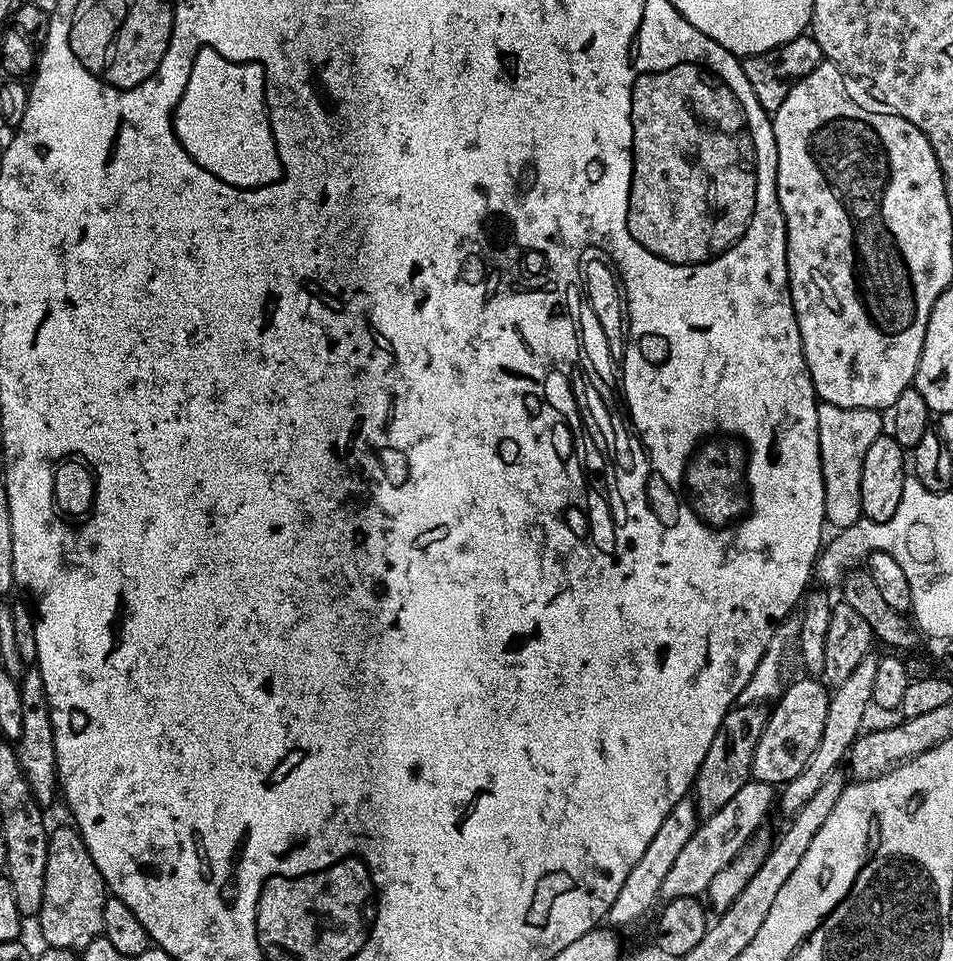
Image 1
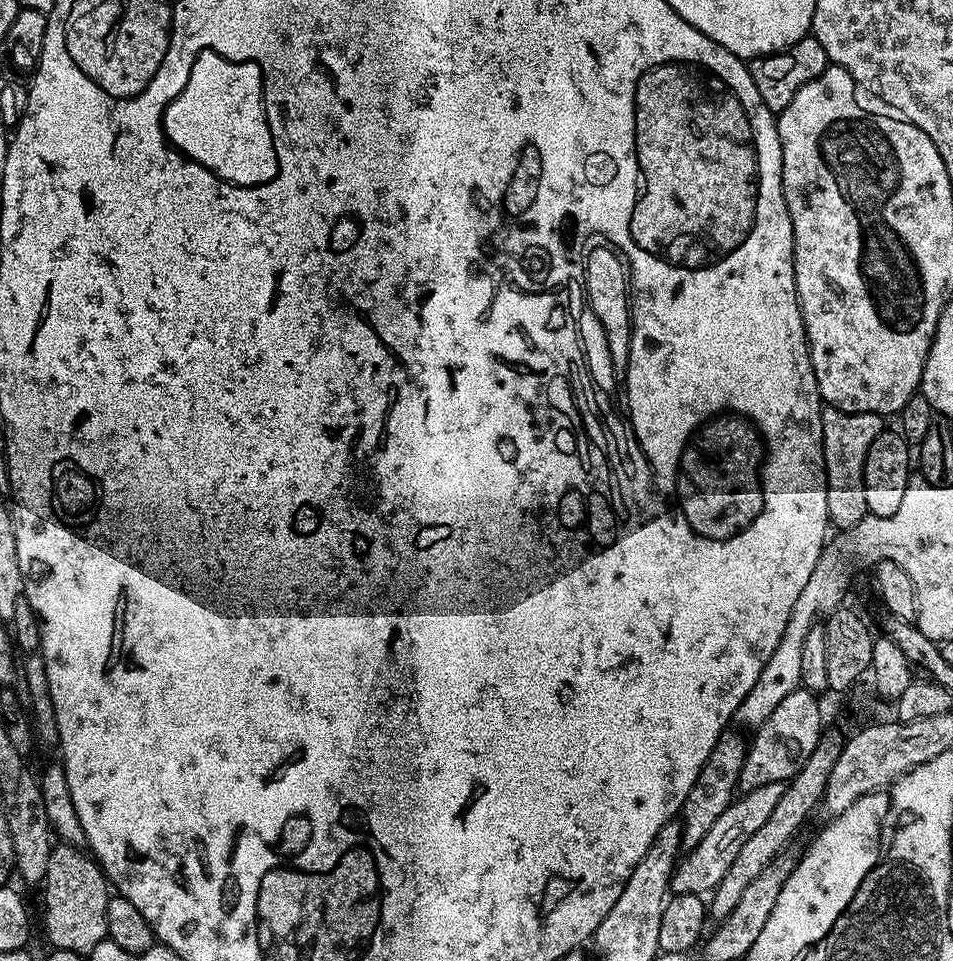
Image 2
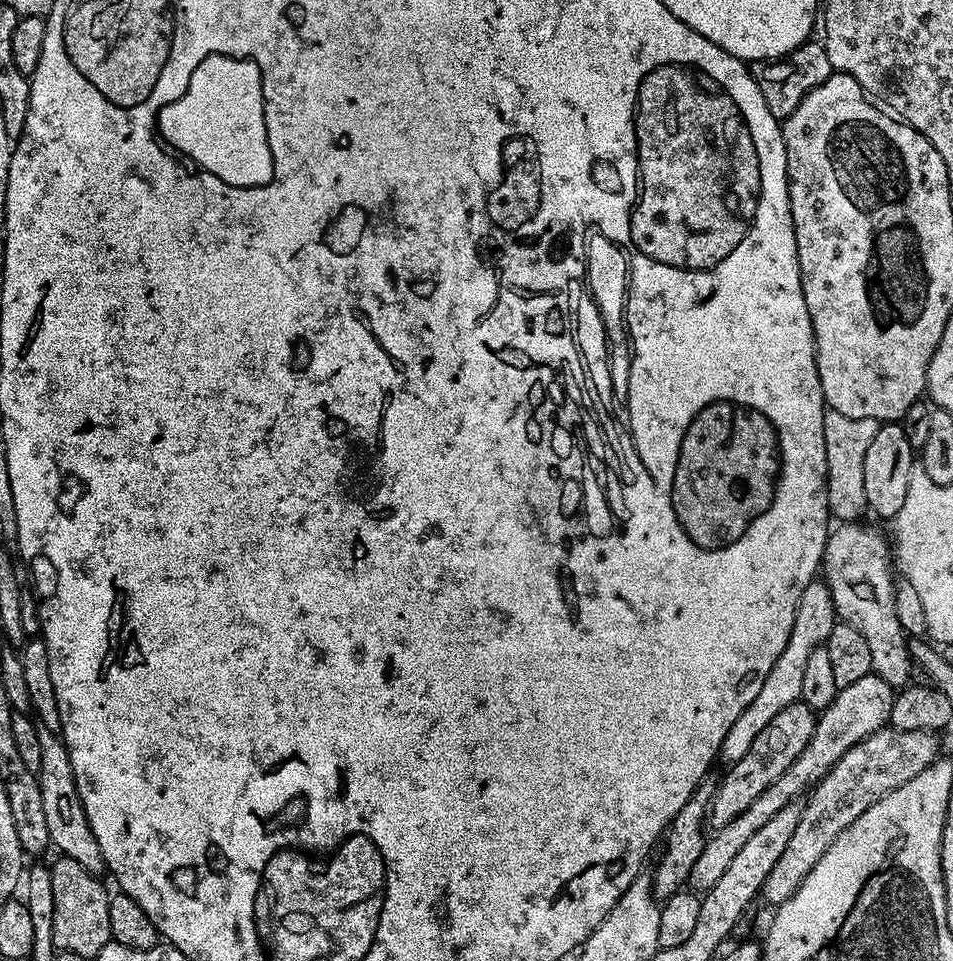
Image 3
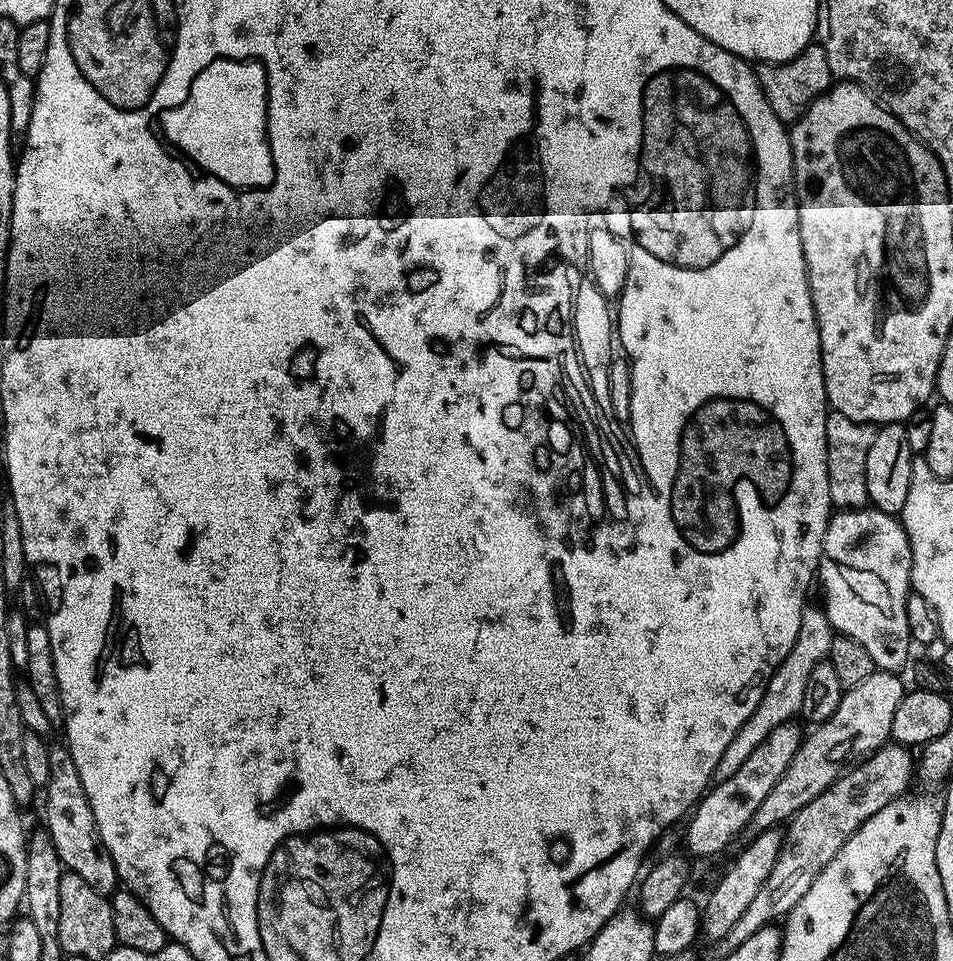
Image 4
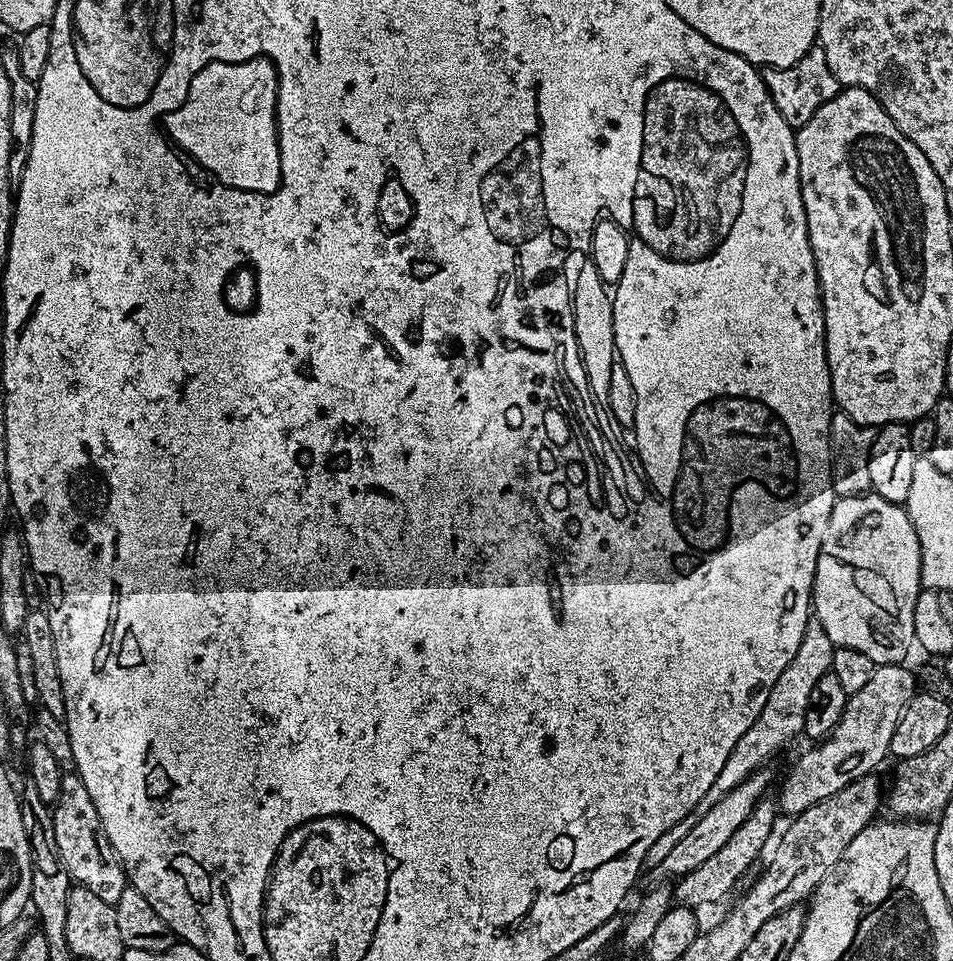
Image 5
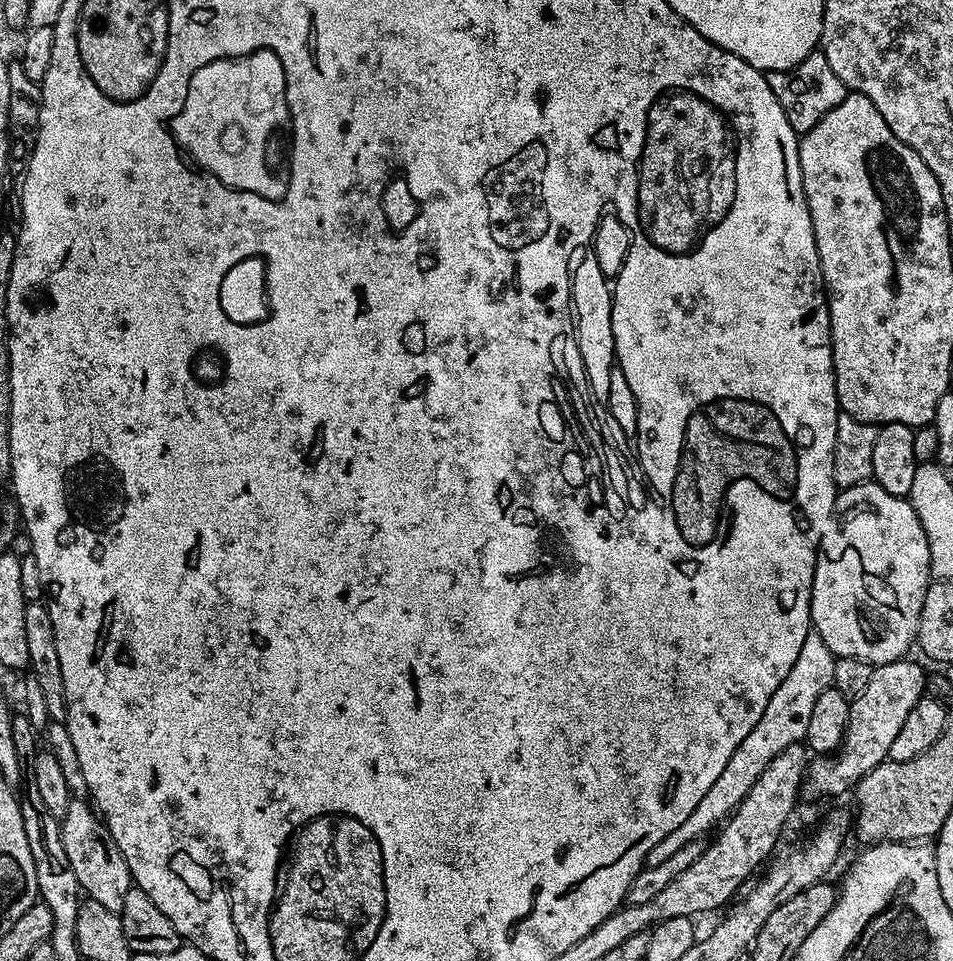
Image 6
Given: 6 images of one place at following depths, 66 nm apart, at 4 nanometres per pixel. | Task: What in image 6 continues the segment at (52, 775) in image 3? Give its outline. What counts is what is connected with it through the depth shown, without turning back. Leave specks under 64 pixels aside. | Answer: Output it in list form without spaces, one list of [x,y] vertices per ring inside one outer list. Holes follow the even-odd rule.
[[[73,798],[70,806],[66,806],[66,814],[60,817],[60,829],[62,846],[74,870],[74,878],[78,878],[81,893],[87,899],[106,906],[106,910],[120,913],[126,894],[130,894],[134,885],[130,866],[126,866],[126,858],[122,858],[122,850],[118,850],[118,842],[114,842],[108,825],[87,799]]]

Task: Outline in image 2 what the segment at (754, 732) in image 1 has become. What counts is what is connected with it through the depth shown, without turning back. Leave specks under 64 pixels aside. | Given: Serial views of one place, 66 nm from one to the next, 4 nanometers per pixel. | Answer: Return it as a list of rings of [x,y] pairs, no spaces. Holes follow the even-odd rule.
[[[726,730],[718,738],[714,750],[710,750],[710,758],[702,766],[694,786],[690,786],[690,794],[686,794],[686,802],[680,808],[679,821],[682,830],[680,839],[681,849],[687,850],[698,846],[702,838],[706,838],[710,826],[718,822],[722,810],[730,806],[738,792],[740,775],[742,774],[742,762],[746,762],[749,741],[743,740],[738,733],[733,730]]]

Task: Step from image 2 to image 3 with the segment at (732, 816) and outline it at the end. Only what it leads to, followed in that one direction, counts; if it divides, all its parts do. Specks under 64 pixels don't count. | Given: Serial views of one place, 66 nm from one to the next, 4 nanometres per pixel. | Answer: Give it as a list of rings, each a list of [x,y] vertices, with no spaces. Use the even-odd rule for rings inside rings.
[[[875,674],[858,678],[858,682],[839,689],[834,702],[830,702],[830,706],[826,706],[823,712],[817,715],[814,734],[806,750],[802,750],[802,754],[794,758],[790,770],[786,770],[782,778],[770,782],[770,786],[766,786],[762,794],[758,794],[758,798],[754,798],[754,802],[750,802],[750,806],[746,806],[746,810],[742,810],[742,814],[738,814],[738,818],[730,822],[730,826],[715,829],[705,839],[702,854],[698,857],[698,862],[694,862],[694,870],[690,870],[687,887],[700,894],[708,892],[710,886],[714,886],[714,882],[718,882],[718,878],[726,874],[726,869],[729,868],[731,860],[738,855],[738,850],[742,850],[746,841],[766,822],[770,822],[770,818],[774,818],[774,814],[778,814],[782,806],[799,801],[811,792],[816,783],[835,766],[838,758],[842,758],[842,754],[850,750],[850,746],[870,738],[870,734],[889,723],[888,715],[893,699],[894,689],[881,676]]]

